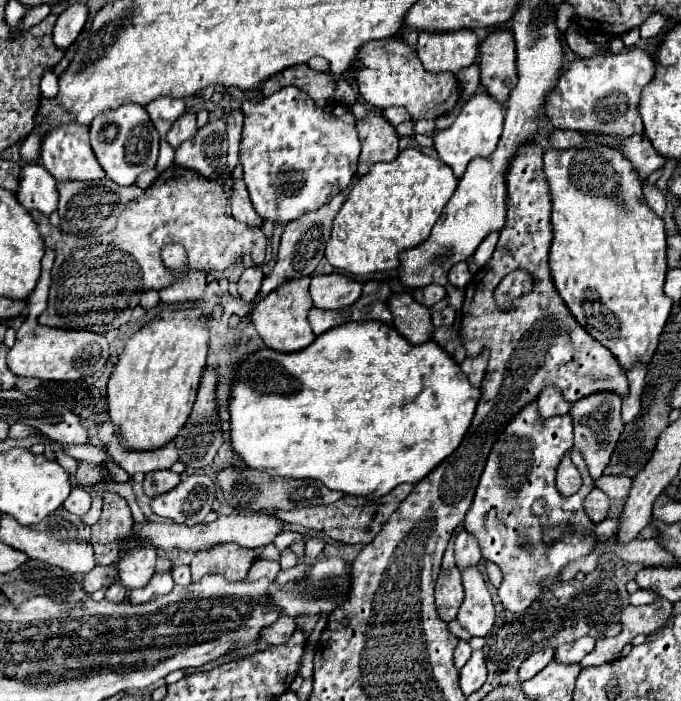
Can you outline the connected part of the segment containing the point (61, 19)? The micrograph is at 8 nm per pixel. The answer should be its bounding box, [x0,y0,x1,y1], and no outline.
[54,2,88,48]

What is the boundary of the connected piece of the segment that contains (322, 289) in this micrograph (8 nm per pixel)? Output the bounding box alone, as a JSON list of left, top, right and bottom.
[310,274,362,310]

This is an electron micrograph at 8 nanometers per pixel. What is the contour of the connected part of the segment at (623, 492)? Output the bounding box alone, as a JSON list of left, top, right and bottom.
[596,476,632,502]

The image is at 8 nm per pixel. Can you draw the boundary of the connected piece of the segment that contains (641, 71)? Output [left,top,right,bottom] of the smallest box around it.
[546,48,654,136]

